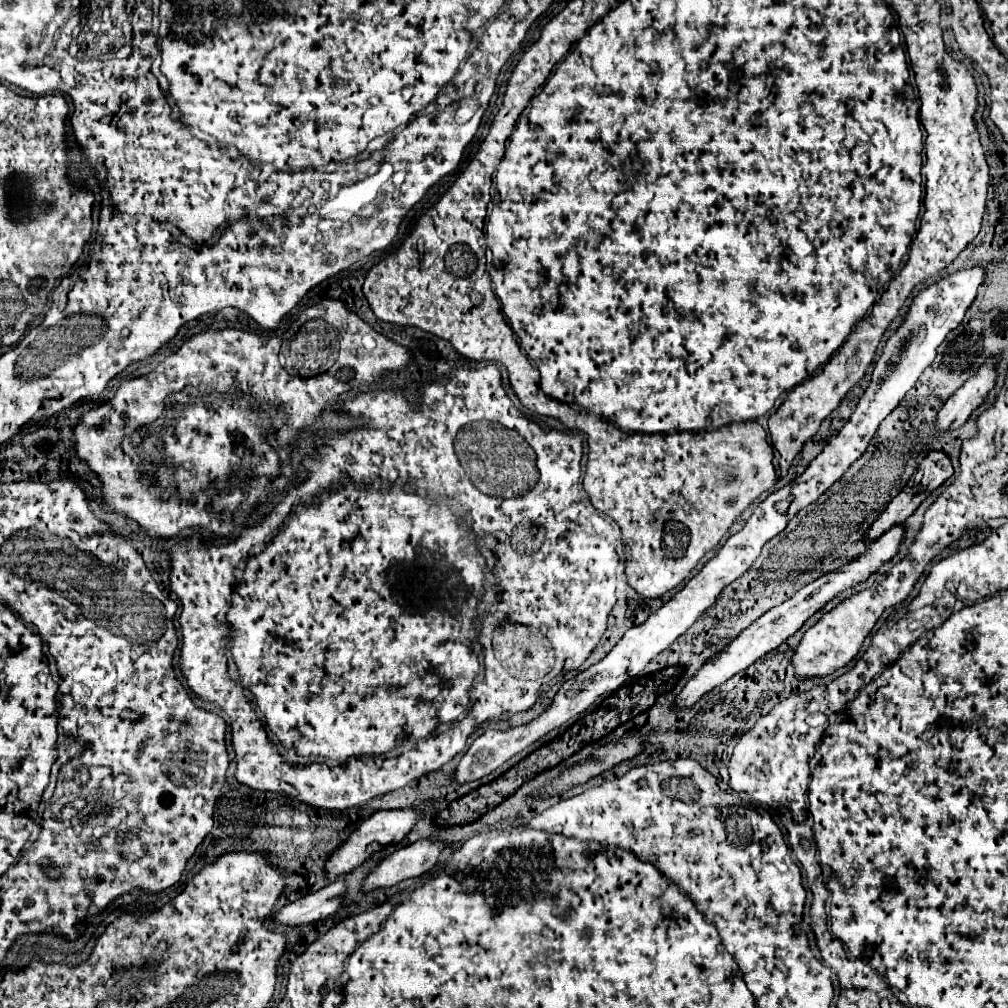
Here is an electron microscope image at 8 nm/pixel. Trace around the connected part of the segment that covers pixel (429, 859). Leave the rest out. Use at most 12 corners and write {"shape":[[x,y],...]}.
{"shape":[[442,844],[398,848],[372,868],[362,892],[390,888],[436,864]]}

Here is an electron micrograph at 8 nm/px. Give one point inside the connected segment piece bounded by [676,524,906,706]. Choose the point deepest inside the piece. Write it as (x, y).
(771, 629)

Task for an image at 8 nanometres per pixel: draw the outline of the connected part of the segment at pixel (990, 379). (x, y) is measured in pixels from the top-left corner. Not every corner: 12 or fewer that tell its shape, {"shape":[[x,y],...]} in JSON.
{"shape":[[996,360],[954,392],[936,428],[956,430],[996,386]]}

